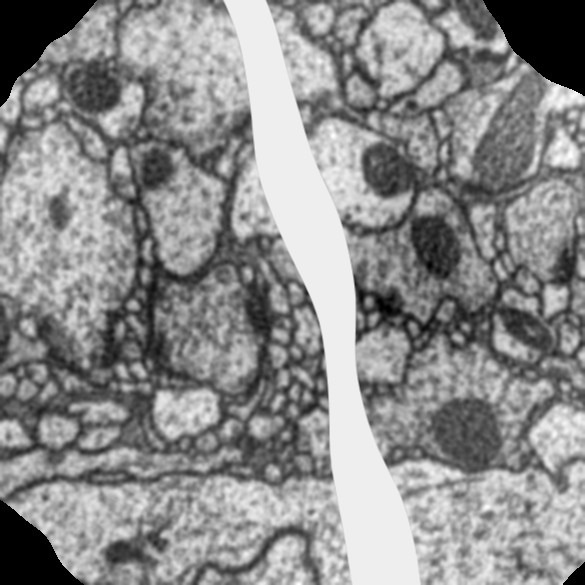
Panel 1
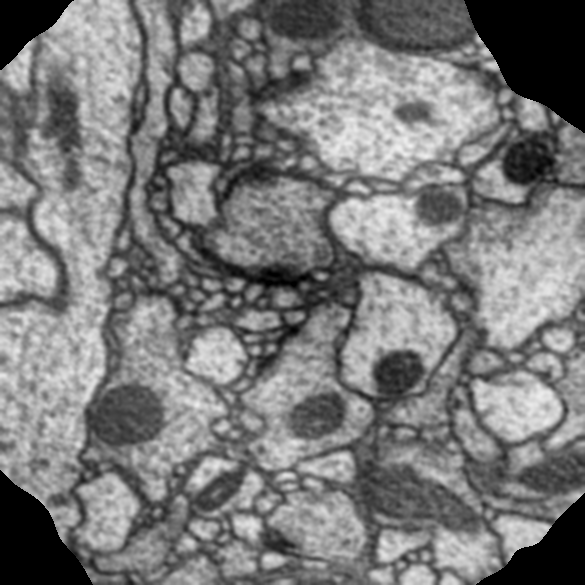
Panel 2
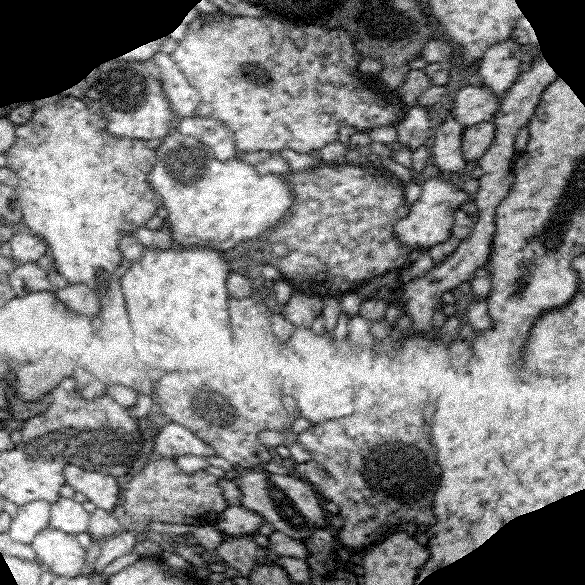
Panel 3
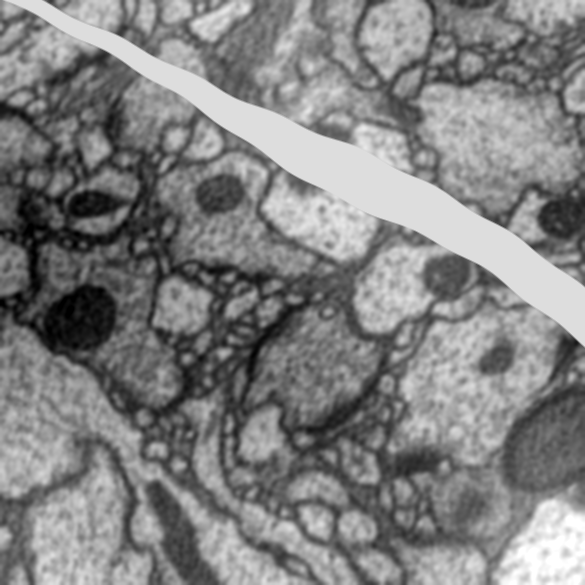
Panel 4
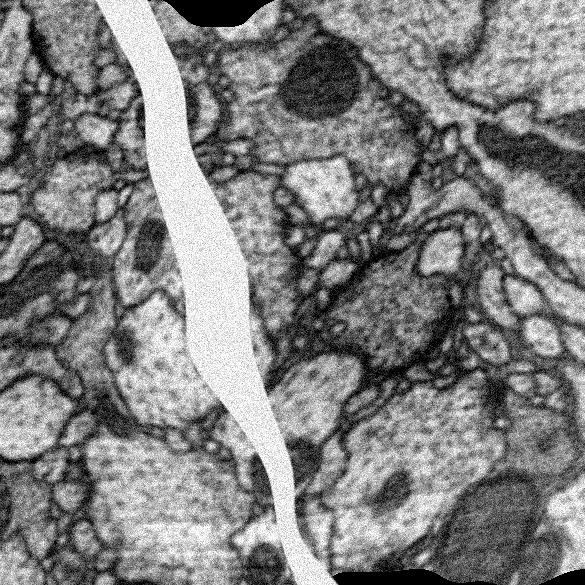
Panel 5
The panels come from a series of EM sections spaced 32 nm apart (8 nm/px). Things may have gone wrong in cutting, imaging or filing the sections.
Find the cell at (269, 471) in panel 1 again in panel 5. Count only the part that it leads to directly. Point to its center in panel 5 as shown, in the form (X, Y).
(450, 141)

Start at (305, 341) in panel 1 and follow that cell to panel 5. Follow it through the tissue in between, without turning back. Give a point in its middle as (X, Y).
(330, 239)

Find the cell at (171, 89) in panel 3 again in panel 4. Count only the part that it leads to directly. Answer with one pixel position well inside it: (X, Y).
(506, 296)

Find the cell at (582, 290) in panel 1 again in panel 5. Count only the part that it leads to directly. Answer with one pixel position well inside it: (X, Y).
(74, 103)

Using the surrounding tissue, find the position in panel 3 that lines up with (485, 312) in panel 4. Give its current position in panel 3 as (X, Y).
(211, 109)

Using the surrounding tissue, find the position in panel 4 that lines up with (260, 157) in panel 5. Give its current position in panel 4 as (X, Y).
(152, 258)

